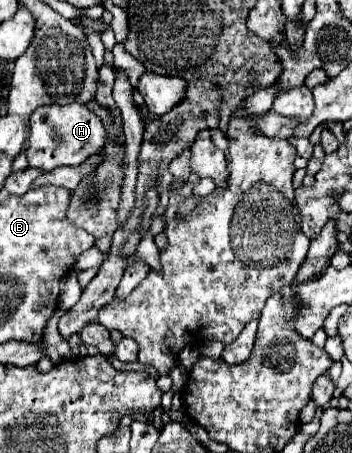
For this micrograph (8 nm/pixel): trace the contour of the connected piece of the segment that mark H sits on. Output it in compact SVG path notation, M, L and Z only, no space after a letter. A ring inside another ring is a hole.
M83 103L69 105L43 105L31 113L31 145L27 151L29 167L41 171L53 171L61 165L81 165L87 157L99 153L107 141L107 131L103 121L87 109ZM53 135L59 135L61 141L55 143Z

